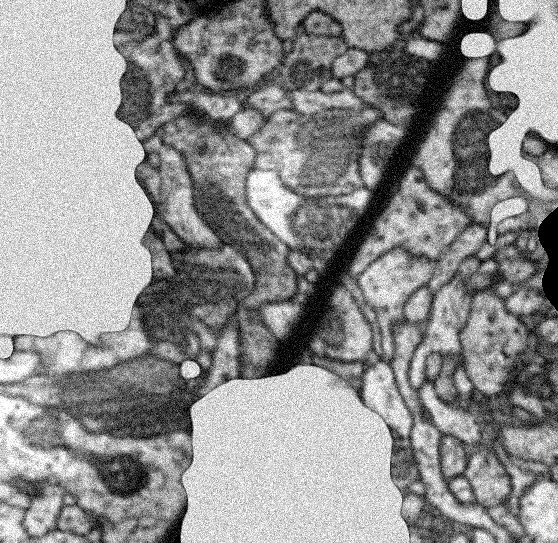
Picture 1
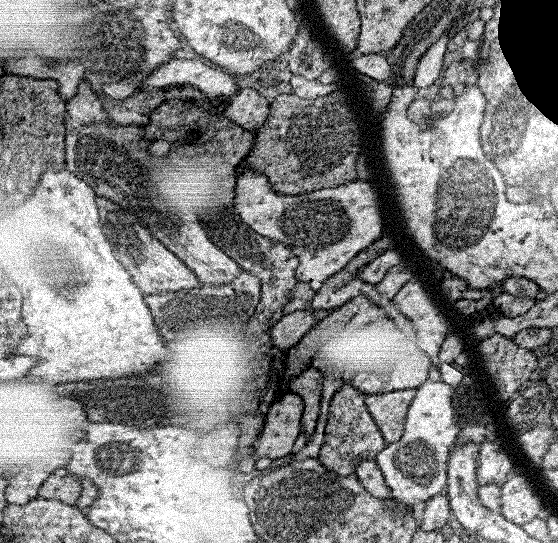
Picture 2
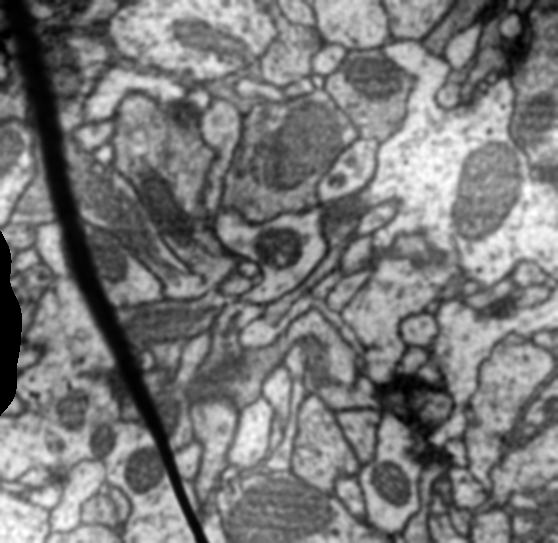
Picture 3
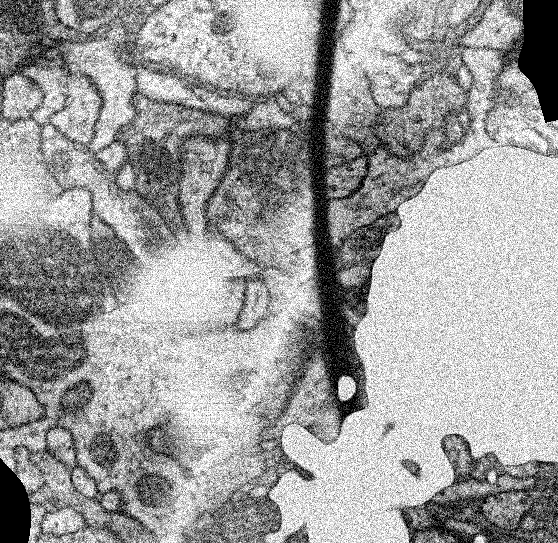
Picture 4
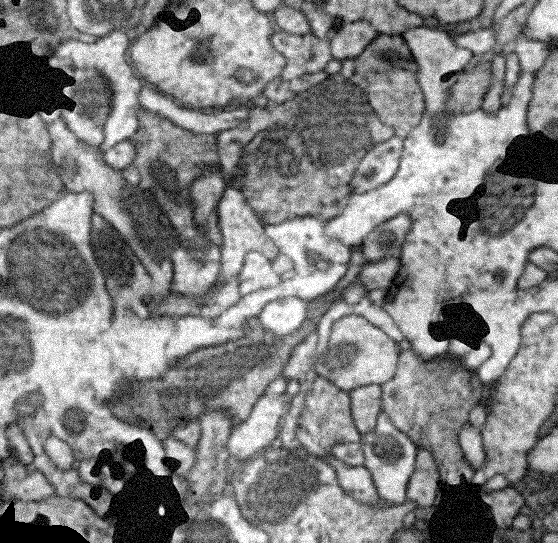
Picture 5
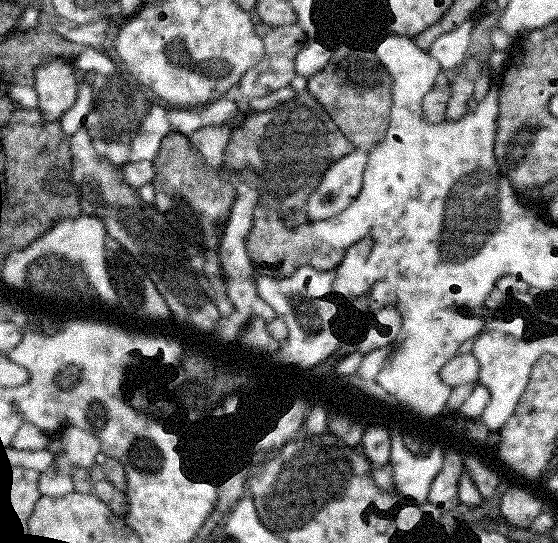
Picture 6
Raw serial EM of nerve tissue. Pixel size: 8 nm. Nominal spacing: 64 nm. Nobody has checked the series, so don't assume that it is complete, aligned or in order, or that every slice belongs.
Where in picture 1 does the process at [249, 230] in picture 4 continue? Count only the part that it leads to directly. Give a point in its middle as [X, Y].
[314, 149]

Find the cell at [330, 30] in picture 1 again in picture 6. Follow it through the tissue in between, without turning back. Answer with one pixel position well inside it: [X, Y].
[271, 11]

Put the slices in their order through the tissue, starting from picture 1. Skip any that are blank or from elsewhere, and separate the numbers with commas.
1, 2, 3, 6, 5, 4

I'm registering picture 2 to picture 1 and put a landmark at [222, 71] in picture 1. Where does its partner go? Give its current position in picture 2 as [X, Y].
[227, 42]

